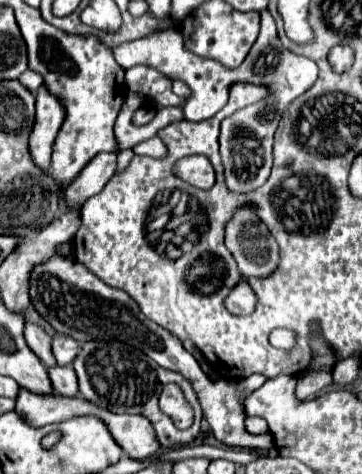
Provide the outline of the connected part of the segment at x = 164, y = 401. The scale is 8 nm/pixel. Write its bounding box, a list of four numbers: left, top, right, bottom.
[160,384,184,420]

